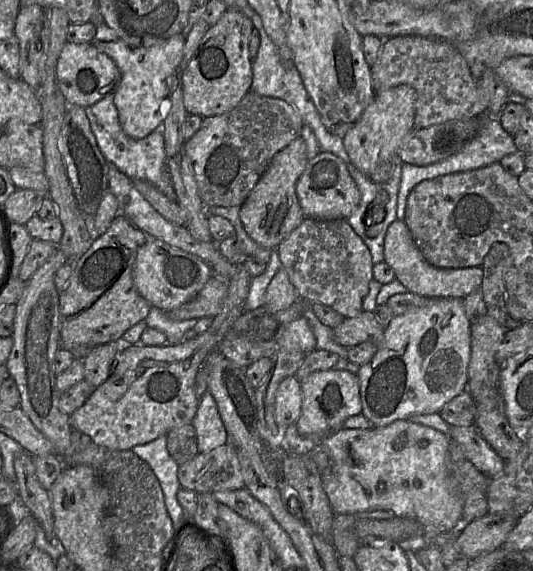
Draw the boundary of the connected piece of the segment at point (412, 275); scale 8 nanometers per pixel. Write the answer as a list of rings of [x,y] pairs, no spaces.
[[[395,220],[390,224],[384,240],[384,261],[393,268],[396,279],[408,292],[433,298],[457,297],[465,298],[470,293],[481,289],[483,269],[481,266],[467,268],[438,268],[429,264],[405,225],[404,221]]]

